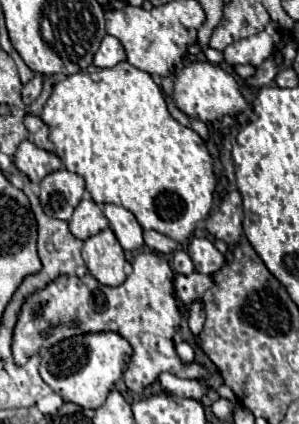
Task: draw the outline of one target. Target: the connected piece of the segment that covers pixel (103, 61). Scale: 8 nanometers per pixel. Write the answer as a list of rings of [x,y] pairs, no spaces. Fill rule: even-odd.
[[[104,36],[98,52],[94,54],[94,66],[112,68],[122,60],[126,60],[126,54],[124,54],[124,48],[122,48],[120,40],[114,38],[114,36]]]

